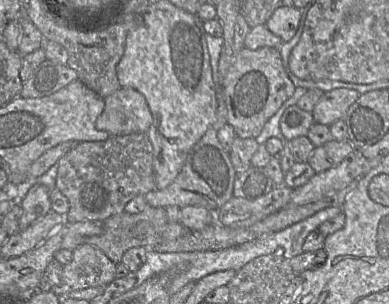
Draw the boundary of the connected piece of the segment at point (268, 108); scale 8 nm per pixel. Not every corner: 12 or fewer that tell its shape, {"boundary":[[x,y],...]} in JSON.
{"boundary":[[274,47],[222,78],[227,124],[254,139],[296,89]]}

